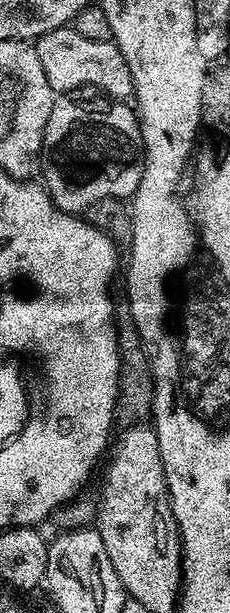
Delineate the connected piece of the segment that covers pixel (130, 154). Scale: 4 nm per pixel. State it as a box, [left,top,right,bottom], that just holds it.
[41,98,143,214]

